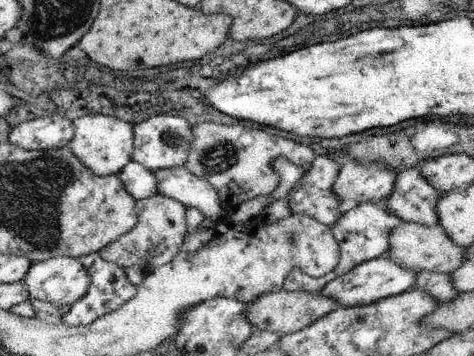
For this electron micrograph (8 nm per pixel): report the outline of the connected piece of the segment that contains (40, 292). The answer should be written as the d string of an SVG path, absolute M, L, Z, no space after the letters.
M59 256L35 263L24 277L30 299L57 307L83 299L90 287L87 268L79 258Z

